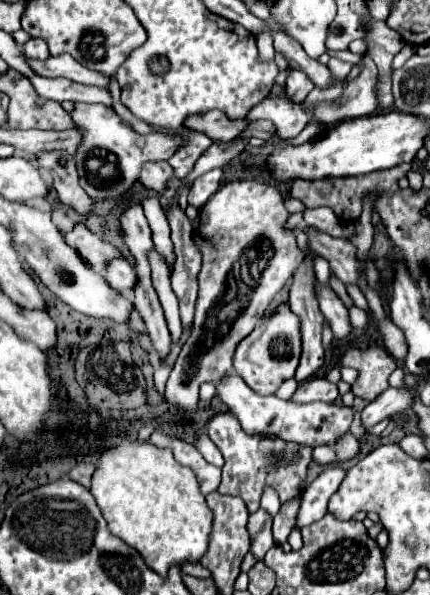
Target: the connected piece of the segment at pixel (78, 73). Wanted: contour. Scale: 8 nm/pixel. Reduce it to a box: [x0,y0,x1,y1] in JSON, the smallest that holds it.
[26,53,110,87]

